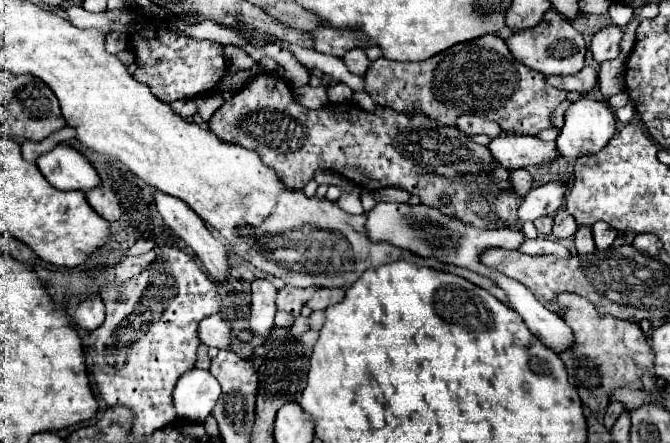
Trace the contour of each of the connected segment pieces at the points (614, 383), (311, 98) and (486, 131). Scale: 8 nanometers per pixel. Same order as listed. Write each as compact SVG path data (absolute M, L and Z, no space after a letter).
M560 293L556 303L562 307L562 317L574 333L574 343L566 351L558 353L558 357L564 361L568 379L572 387L576 387L582 405L592 413L598 413L606 409L612 391L624 387L640 389L642 371L652 371L652 349L640 325L610 315L600 315L588 299L572 293Z
M302 85L298 87L298 101L308 107L308 109L320 109L324 105L328 105L328 93L326 87L310 87L310 85Z
M462 115L456 121L456 127L460 131L464 131L466 135L488 135L490 139L502 135L502 129L498 123L490 121L490 119L480 119L474 115Z

